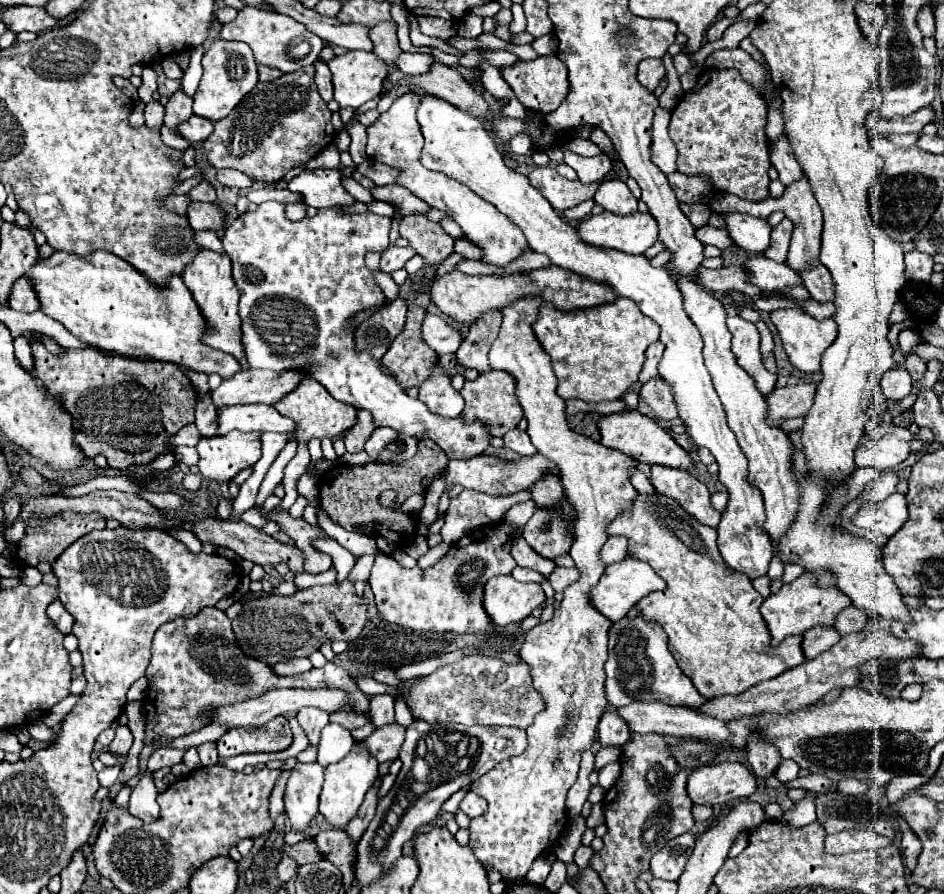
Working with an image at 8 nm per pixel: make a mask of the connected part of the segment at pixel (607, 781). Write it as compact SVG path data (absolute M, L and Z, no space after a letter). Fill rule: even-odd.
M607 763L601 771L599 771L599 785L603 789L611 789L613 783L619 777L619 763Z

